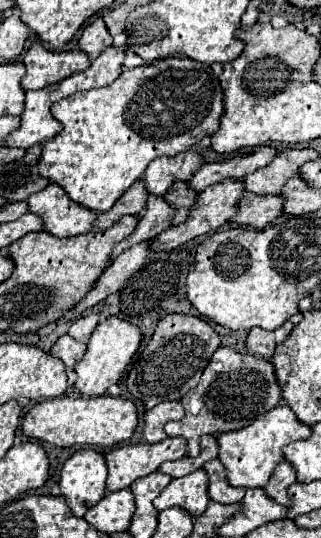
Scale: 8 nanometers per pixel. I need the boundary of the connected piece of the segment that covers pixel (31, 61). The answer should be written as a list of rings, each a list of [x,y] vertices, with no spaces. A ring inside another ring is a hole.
[[[36,41],[24,55],[22,63],[26,65],[26,77],[22,79],[22,87],[42,89],[46,85],[58,83],[76,71],[84,71],[90,67],[90,57],[80,51],[50,51],[44,49],[40,41]]]

